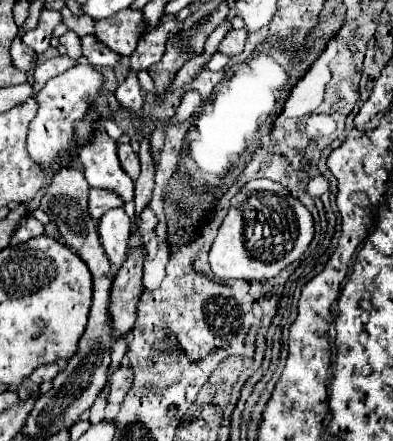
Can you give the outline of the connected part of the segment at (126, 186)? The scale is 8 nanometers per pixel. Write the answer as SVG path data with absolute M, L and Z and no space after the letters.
M101 122L93 126L93 136L89 142L79 146L77 156L91 188L113 190L125 202L133 200L133 182L125 170L121 170L117 158L117 142L107 136Z

